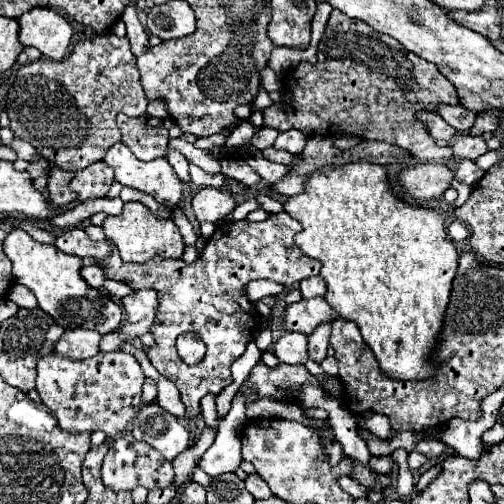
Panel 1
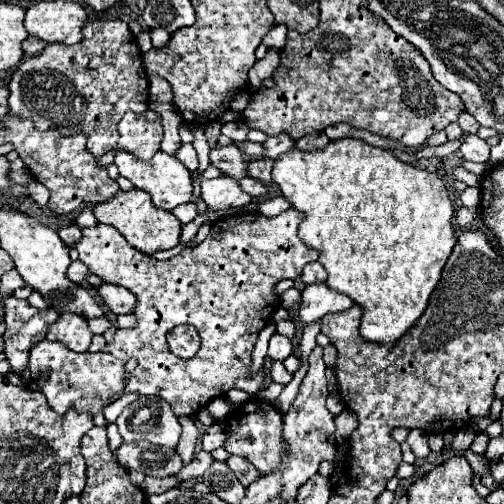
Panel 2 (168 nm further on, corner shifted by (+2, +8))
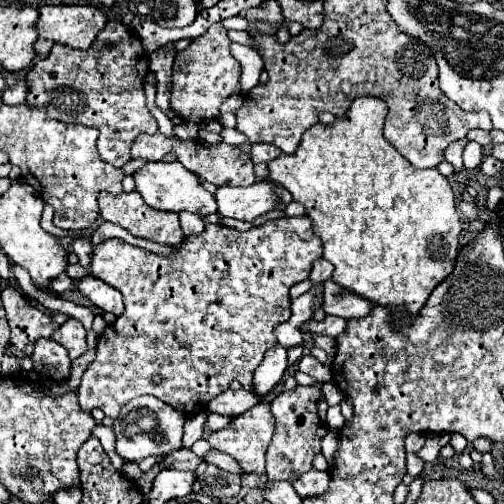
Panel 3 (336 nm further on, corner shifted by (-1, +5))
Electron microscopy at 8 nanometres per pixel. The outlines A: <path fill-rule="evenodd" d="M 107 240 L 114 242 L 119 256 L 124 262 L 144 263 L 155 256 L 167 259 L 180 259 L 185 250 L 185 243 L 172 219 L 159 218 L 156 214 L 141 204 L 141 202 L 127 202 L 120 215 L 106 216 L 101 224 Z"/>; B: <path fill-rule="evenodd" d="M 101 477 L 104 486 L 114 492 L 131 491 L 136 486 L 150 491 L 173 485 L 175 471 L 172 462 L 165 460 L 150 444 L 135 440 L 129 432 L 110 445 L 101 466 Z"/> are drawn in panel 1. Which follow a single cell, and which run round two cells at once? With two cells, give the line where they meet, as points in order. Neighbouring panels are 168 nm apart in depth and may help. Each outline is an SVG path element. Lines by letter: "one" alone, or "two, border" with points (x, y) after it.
A: one
B: one

